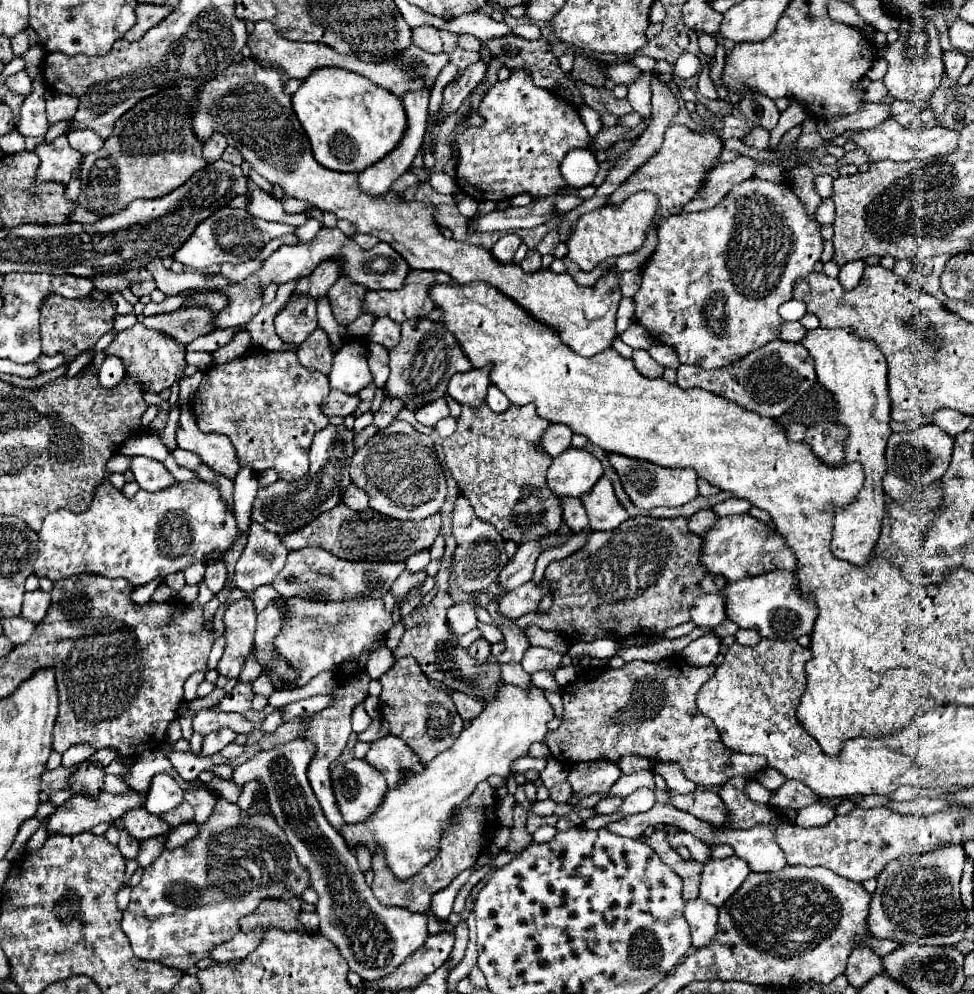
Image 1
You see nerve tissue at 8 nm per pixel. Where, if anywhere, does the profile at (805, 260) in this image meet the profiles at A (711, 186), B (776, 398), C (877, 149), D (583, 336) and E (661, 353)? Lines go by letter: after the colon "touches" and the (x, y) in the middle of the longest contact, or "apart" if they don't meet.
A: touches (722, 197)
B: touches (733, 362)
C: apart
D: touches (654, 249)
E: touches (670, 347)

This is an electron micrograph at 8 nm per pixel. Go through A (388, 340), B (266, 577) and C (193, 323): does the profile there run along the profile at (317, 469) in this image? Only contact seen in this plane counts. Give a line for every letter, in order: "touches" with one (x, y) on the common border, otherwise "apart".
A: apart
B: touches (266, 531)
C: apart

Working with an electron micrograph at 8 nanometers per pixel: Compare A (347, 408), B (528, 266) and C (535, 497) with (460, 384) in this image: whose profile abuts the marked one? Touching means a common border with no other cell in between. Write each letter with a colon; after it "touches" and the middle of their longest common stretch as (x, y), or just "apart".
A: apart
B: apart
C: touches (472, 407)

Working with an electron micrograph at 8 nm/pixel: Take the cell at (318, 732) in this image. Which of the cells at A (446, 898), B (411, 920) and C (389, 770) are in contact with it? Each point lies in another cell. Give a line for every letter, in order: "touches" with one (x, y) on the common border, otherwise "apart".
A: apart
B: touches (312, 787)
C: apart

